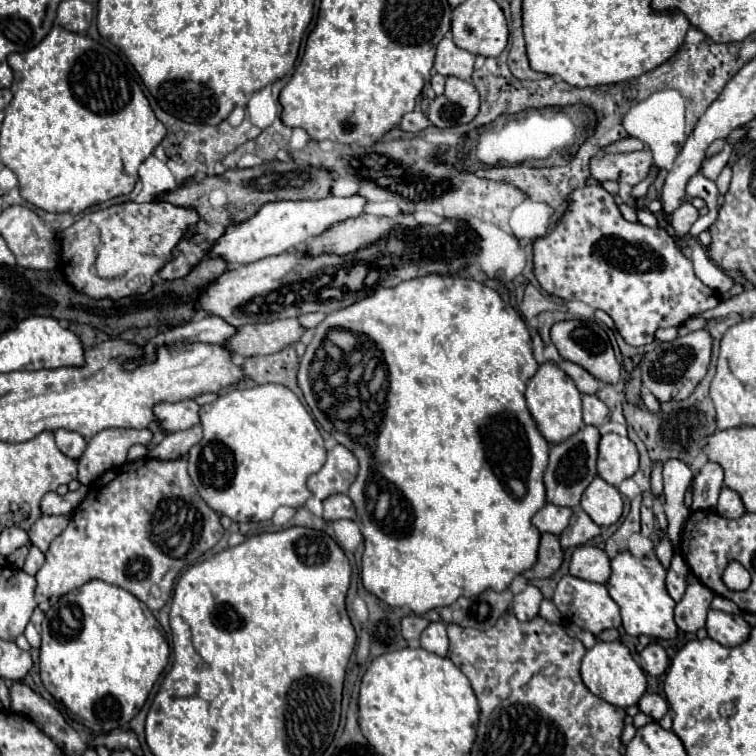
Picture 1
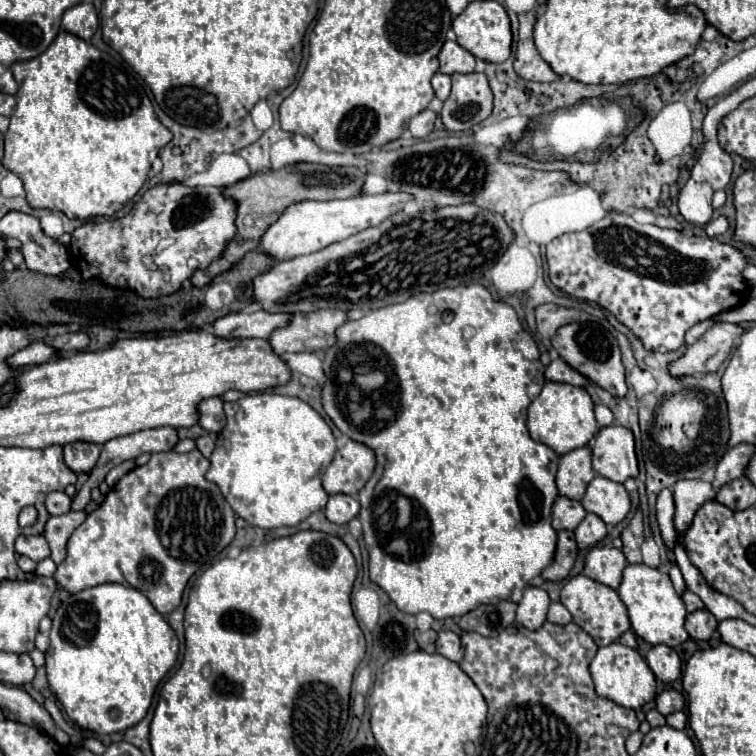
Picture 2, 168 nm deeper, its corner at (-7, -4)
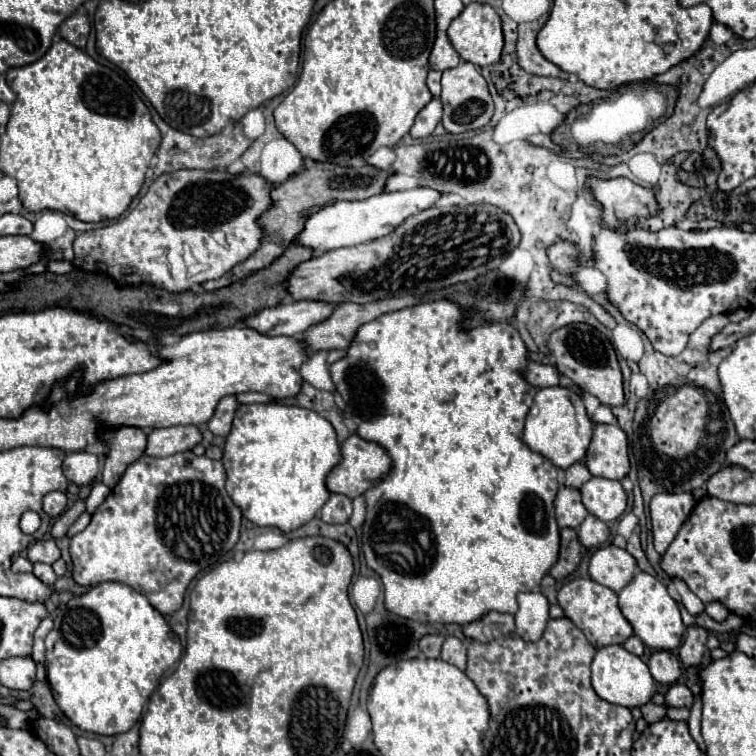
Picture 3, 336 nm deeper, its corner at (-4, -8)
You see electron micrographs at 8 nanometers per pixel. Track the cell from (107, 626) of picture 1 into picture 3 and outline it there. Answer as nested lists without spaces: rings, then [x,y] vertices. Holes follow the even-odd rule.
[[[101,583],[61,605],[55,615],[55,627],[45,637],[45,647],[47,681],[57,693],[53,695],[57,705],[73,725],[95,735],[119,735],[129,731],[139,721],[145,703],[161,677],[179,661],[183,651],[179,637],[171,631],[163,615],[145,595],[123,583]]]

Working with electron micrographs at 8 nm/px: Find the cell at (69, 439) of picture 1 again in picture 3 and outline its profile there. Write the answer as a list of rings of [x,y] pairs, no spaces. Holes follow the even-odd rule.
[[[85,451],[69,453],[63,461],[65,477],[79,487],[91,483],[99,475],[99,469],[101,469],[99,459],[93,453],[85,453]]]

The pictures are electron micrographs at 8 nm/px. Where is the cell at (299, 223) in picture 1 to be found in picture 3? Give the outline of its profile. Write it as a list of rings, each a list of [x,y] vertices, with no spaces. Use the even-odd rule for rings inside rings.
[[[415,187],[409,191],[397,193],[379,193],[365,201],[337,201],[333,205],[321,207],[317,213],[311,213],[305,221],[303,231],[295,237],[295,245],[313,249],[315,253],[325,253],[339,247],[351,247],[359,243],[369,243],[373,239],[389,235],[399,223],[409,215],[415,215],[423,209],[429,209],[441,195],[429,187]]]

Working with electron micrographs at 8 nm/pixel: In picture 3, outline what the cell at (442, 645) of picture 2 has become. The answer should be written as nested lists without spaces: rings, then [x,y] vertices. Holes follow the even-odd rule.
[[[447,637],[445,643],[443,643],[443,649],[441,649],[441,659],[463,671],[465,663],[467,663],[465,643],[461,639],[457,639],[457,637]]]

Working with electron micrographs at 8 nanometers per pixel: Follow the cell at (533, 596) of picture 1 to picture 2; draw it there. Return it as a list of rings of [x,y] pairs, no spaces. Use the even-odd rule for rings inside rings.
[[[526,587],[524,589],[524,597],[518,603],[518,611],[516,611],[516,623],[536,631],[542,627],[542,623],[546,621],[546,613],[548,613],[548,605],[550,605],[550,597],[544,589],[540,587]]]

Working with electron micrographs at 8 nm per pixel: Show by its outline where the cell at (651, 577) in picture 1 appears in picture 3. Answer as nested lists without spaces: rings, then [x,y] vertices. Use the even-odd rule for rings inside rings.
[[[635,571],[633,581],[629,585],[625,585],[621,589],[621,593],[619,593],[619,607],[621,607],[621,613],[625,615],[625,619],[631,623],[633,633],[647,647],[673,651],[673,649],[677,649],[681,645],[685,625],[681,621],[679,607],[671,599],[671,595],[667,593],[667,587],[661,581],[657,581],[653,575],[643,573],[643,571]]]

